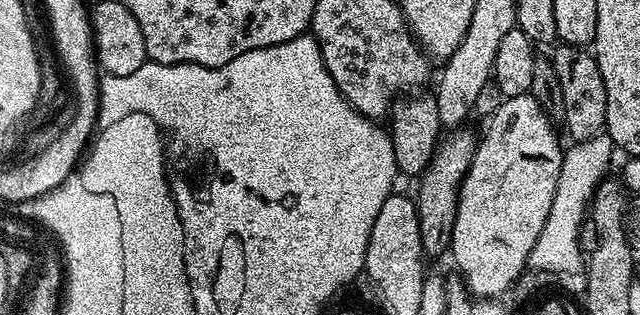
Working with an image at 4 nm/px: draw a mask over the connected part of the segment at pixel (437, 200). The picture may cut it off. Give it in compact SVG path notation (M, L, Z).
M451 130L440 139L435 147L435 153L432 154L427 169L423 171L422 176L418 177L419 196L417 195L417 207L419 210L419 240L423 245L430 245L431 232L427 227L430 224L436 224L443 228L443 232L450 234L453 230L453 222L457 214L459 205L459 185L467 176L467 171L471 165L472 158L475 157L476 137L470 136L464 130Z

